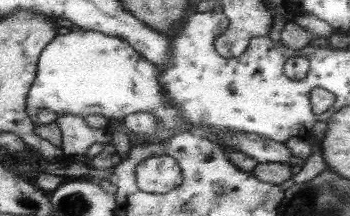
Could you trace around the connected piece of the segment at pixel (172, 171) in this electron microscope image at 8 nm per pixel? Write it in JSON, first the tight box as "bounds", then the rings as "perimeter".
{"bounds":[136,155,184,194],"perimeter":[[[169,155],[153,156],[141,161],[136,168],[138,185],[143,192],[165,194],[184,181],[184,174],[176,158]]]}

